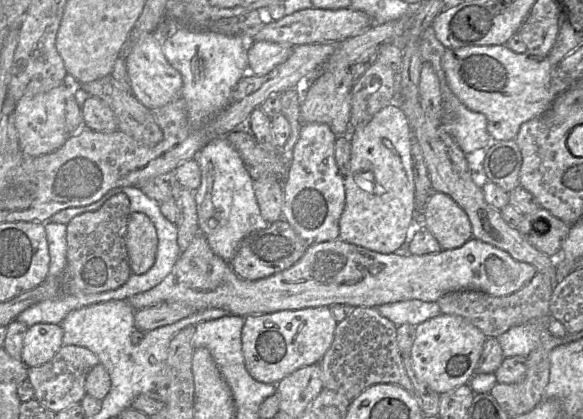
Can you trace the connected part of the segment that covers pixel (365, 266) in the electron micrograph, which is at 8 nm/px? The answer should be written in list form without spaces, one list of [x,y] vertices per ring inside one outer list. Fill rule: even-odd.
[[[198,232],[187,249],[181,252],[171,272],[158,285],[133,295],[127,301],[135,311],[161,303],[181,302],[196,310],[224,309],[229,315],[246,317],[335,304],[376,308],[413,299],[436,302],[445,293],[459,289],[506,296],[529,283],[536,273],[533,265],[517,261],[508,252],[473,237],[455,249],[406,256],[377,253],[338,238],[310,245],[297,263],[282,272],[248,281],[240,278],[229,262],[217,256],[206,237]],[[492,256],[499,258],[508,269],[510,281],[504,285],[495,285],[490,281],[486,262]]]

